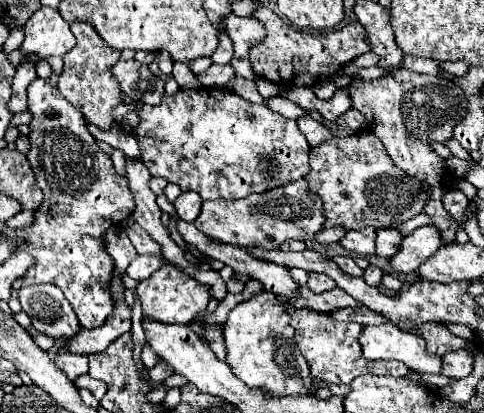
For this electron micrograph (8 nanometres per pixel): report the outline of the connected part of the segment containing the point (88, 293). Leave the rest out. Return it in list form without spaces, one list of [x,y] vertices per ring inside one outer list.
[[[36,77],[28,87],[28,109],[34,119],[30,123],[30,153],[26,155],[36,183],[44,191],[44,203],[36,211],[36,221],[26,229],[8,229],[4,235],[24,239],[28,245],[20,249],[32,251],[36,267],[14,283],[14,289],[36,283],[52,283],[62,289],[78,321],[84,329],[100,327],[114,309],[110,295],[110,273],[114,261],[104,247],[104,233],[120,225],[134,209],[134,197],[126,177],[118,177],[112,159],[98,149],[94,137],[86,129],[84,115],[76,111],[48,79]]]

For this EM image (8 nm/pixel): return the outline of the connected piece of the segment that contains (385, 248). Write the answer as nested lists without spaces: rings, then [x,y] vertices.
[[[384,229],[378,231],[378,239],[376,239],[376,255],[380,257],[392,257],[396,255],[396,251],[400,249],[404,235],[398,229]]]

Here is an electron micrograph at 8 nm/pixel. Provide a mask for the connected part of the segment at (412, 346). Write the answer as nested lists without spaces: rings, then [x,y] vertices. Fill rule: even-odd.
[[[392,323],[362,325],[358,343],[368,361],[394,359],[416,373],[440,373],[440,357],[426,353],[426,341],[400,331]]]

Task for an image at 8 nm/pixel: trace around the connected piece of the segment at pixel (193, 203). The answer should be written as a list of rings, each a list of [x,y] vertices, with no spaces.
[[[180,193],[180,197],[174,201],[176,213],[182,221],[194,221],[200,215],[200,207],[202,207],[202,199],[198,193]]]

